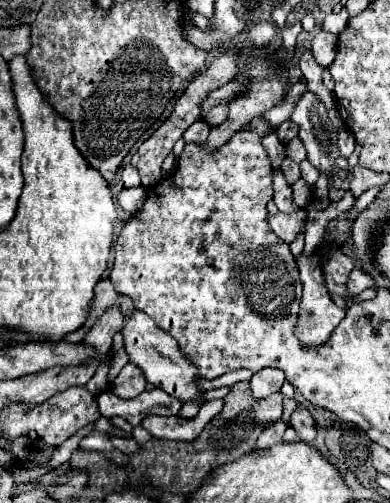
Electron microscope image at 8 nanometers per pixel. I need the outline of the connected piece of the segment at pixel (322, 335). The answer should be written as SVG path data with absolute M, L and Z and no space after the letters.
M302 255L298 259L298 269L300 269L300 281L304 285L304 293L302 293L302 301L300 301L300 311L298 311L298 323L296 323L296 337L300 341L300 345L304 349L312 349L312 347L320 347L324 345L330 337L332 331L336 329L336 325L346 317L346 309L340 309L332 303L328 289L324 285L324 275L322 275L322 261L318 255L306 257Z

